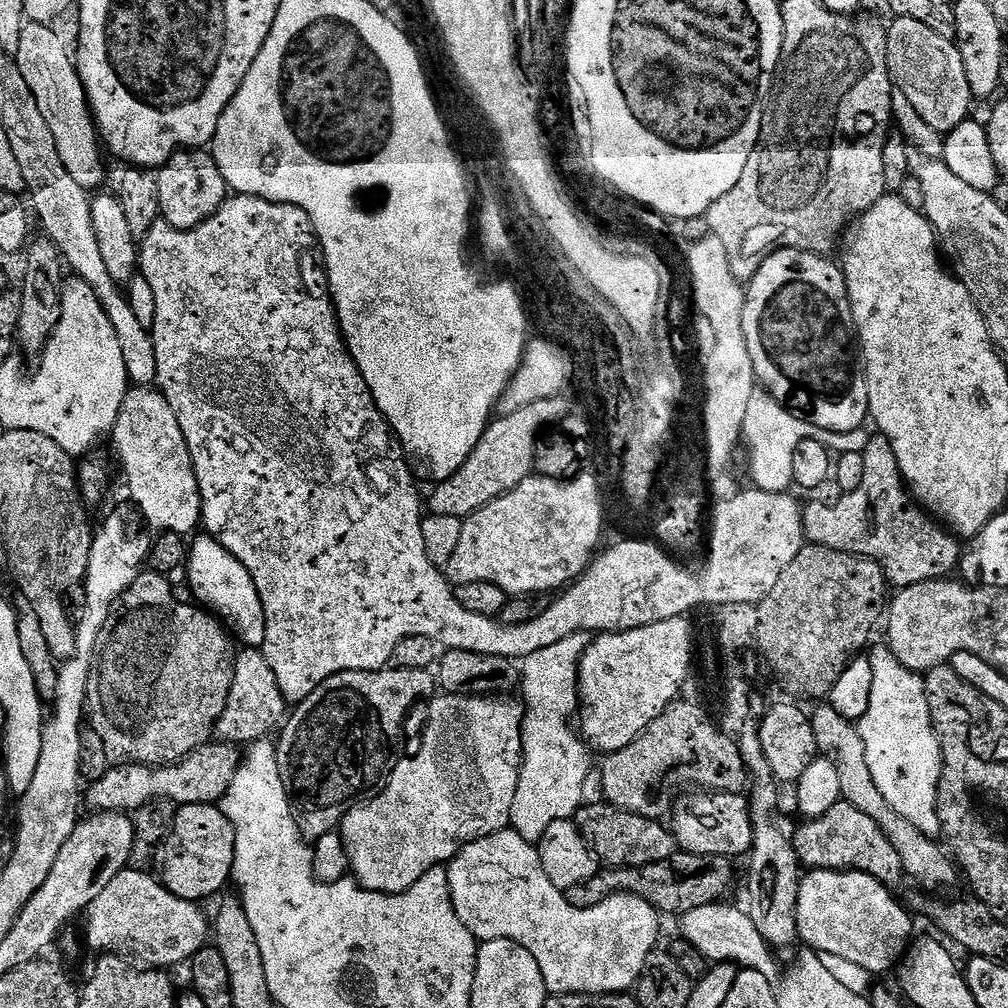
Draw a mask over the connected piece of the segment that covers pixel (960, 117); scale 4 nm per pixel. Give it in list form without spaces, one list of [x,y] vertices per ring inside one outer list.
[[[896,18],[887,25],[888,41],[888,73],[892,75],[892,83],[934,126],[934,130],[950,133],[966,119],[974,105],[974,97],[970,90],[970,82],[966,80],[966,66],[962,66],[962,54],[958,54],[955,43],[949,37],[930,30],[922,22],[914,22],[914,18]]]

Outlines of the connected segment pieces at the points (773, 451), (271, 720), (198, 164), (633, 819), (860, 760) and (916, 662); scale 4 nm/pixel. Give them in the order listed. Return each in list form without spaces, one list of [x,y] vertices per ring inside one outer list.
[[[757,390],[746,406],[746,422],[742,433],[743,443],[748,443],[748,468],[752,471],[751,483],[757,488],[767,489],[768,476],[784,476],[791,482],[794,478],[794,450],[803,440],[813,435],[814,429],[807,419],[790,412],[780,405],[770,393]]]
[[[244,648],[236,657],[236,673],[230,686],[230,698],[226,702],[226,710],[222,710],[222,718],[218,718],[215,735],[223,743],[247,746],[275,733],[285,716],[286,701],[282,690],[278,688],[278,678],[274,678],[274,670],[270,670],[270,662],[266,662],[263,651]]]
[[[181,150],[172,155],[156,172],[161,217],[180,230],[197,228],[224,205],[230,195],[226,178],[218,170],[218,162],[208,150]]]
[[[588,802],[581,806],[575,814],[574,823],[601,865],[610,868],[641,868],[669,860],[678,850],[676,837],[661,821],[630,814],[607,802],[599,803]]]
[[[820,706],[815,713],[811,713],[812,733],[817,745],[824,748],[825,753],[830,754],[831,759],[835,760],[838,766],[838,778],[841,779],[842,799],[850,802],[850,806],[855,806],[857,810],[862,810],[890,838],[890,846],[898,850],[898,858],[904,867],[904,875],[910,881],[917,880],[919,887],[928,894],[940,894],[943,888],[952,888],[958,880],[958,868],[950,859],[949,853],[945,851],[939,843],[933,842],[918,826],[906,822],[886,798],[882,798],[882,793],[878,791],[878,786],[874,782],[874,777],[870,775],[870,766],[866,763],[866,746],[862,746],[862,734],[859,727],[853,721],[842,718],[838,710],[830,706]]]
[[[956,578],[927,580],[901,588],[891,597],[886,608],[886,647],[911,672],[927,674],[930,669],[937,668],[940,664],[948,664],[952,657],[957,656],[959,653],[956,648],[976,648],[976,652],[980,652],[980,636],[976,636],[976,628],[980,628],[980,624],[976,624],[976,620],[980,620],[980,608],[984,608],[984,596],[980,596],[980,587]]]

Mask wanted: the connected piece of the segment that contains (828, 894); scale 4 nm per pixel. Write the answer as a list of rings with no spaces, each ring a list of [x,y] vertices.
[[[813,868],[805,871],[800,878],[798,890],[798,930],[799,939],[805,940],[809,949],[817,953],[838,954],[838,958],[846,958],[846,962],[854,962],[854,966],[862,966],[862,970],[873,974],[891,973],[904,958],[908,945],[914,939],[912,920],[909,909],[892,897],[893,889],[889,885],[878,882],[865,872],[835,872]]]

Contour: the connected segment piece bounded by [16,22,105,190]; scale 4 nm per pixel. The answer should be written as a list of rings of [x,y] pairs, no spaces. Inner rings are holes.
[[[25,23],[22,38],[18,41],[16,65],[18,70],[22,70],[22,78],[30,82],[30,90],[38,101],[38,110],[42,110],[42,118],[46,118],[46,123],[49,124],[62,164],[66,170],[70,170],[74,182],[89,190],[100,190],[104,184],[105,153],[102,151],[102,137],[92,119],[88,95],[80,72],[76,69],[73,53],[70,48],[68,52],[63,38],[56,30],[46,24]]]

